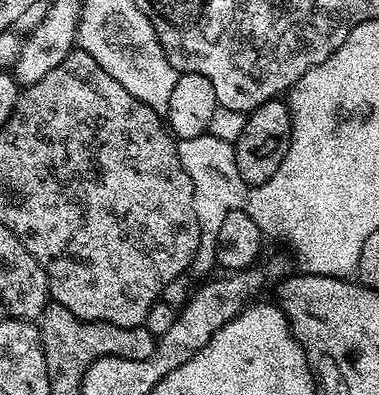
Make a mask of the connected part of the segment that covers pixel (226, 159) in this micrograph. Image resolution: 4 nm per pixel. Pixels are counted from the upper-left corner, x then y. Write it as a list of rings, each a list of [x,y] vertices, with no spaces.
[[[209,134],[197,136],[191,140],[178,140],[178,157],[188,174],[192,178],[194,187],[194,209],[196,218],[200,222],[200,247],[198,255],[194,257],[193,271],[206,272],[215,267],[215,248],[217,234],[224,218],[232,210],[249,212],[253,191],[251,185],[240,178],[240,170],[236,166],[234,145],[229,140],[221,140]]]

